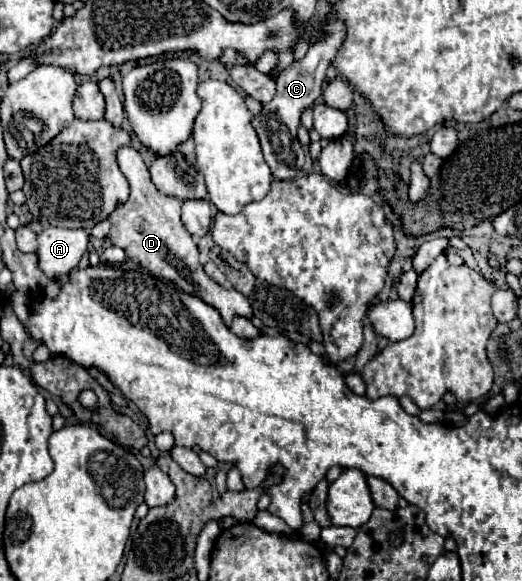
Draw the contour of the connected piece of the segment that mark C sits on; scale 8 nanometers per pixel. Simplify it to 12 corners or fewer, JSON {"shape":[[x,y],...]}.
{"shape":[[338,16],[306,56],[276,76],[276,96],[252,118],[276,180],[302,170],[300,116],[322,96],[346,40]]}

